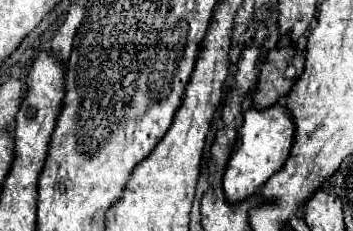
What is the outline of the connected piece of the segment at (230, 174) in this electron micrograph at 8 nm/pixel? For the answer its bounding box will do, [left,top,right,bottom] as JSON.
[223,106,293,204]

